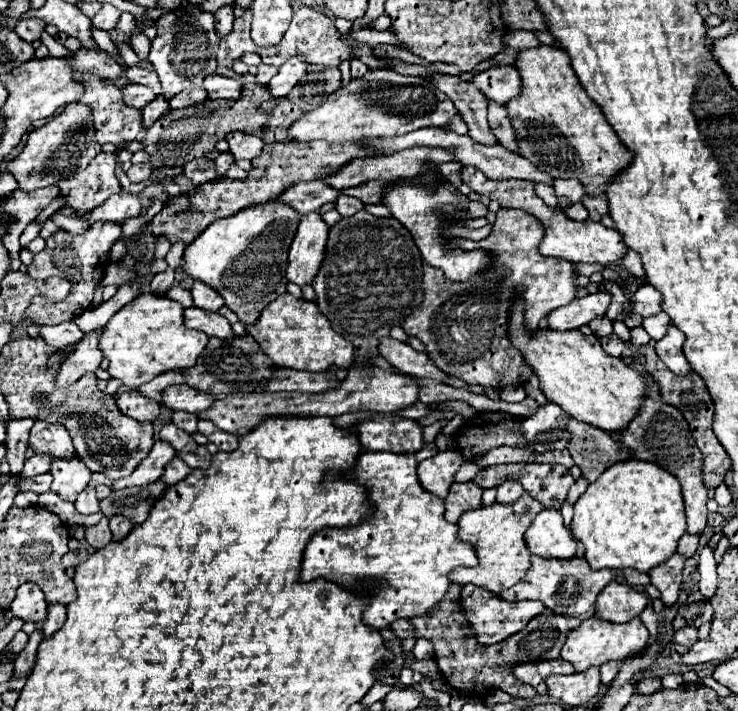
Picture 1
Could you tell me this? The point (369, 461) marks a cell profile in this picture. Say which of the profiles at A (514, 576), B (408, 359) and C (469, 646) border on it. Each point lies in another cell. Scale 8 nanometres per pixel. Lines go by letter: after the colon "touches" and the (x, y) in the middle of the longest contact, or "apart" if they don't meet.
A: touches (473, 551)
B: apart
C: touches (434, 607)

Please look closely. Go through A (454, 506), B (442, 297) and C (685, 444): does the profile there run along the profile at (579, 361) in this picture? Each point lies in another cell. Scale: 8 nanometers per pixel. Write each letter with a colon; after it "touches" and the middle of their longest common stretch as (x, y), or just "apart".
A: apart
B: touches (524, 326)
C: touches (634, 415)

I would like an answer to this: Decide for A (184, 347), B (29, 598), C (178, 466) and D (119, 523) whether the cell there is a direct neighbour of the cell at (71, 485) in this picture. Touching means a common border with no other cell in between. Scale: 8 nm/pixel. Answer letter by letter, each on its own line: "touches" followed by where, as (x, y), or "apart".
A: apart
B: apart
C: apart
D: apart

